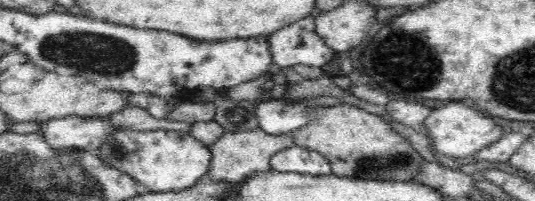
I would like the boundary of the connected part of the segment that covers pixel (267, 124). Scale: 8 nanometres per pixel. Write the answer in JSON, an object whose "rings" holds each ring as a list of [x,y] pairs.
{"rings":[[[260,95],[255,99],[255,117],[258,127],[268,136],[290,134],[304,123],[304,110],[307,106],[300,103],[283,102],[283,99],[263,100]]]}

